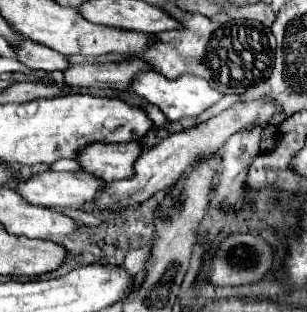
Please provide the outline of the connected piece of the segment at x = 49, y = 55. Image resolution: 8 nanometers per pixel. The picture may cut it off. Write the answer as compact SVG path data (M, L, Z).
M22 40L22 46L16 46L16 54L22 64L42 72L64 72L70 66L66 56L32 40Z

